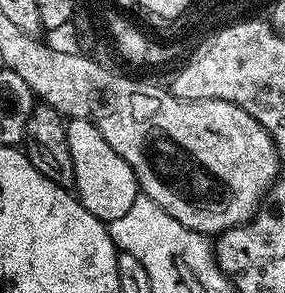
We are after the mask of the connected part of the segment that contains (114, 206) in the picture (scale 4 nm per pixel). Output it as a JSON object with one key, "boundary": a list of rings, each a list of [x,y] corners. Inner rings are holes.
{"boundary":[[[70,119],[66,122],[66,130],[68,151],[72,151],[73,192],[78,202],[92,211],[96,219],[107,223],[120,219],[120,215],[126,214],[140,196],[138,180],[132,167],[128,167],[128,163],[124,163],[124,159],[120,159],[112,147],[108,147],[108,139],[104,139],[104,135],[100,135],[92,123],[84,119]]]}

